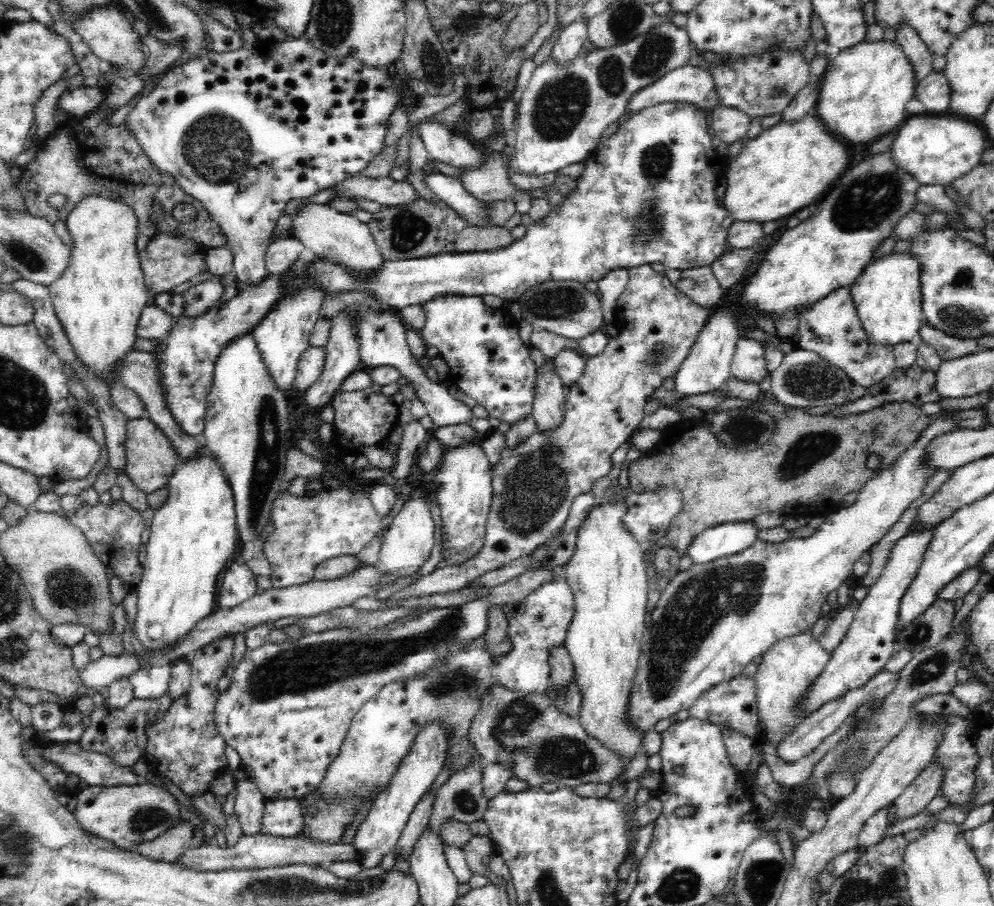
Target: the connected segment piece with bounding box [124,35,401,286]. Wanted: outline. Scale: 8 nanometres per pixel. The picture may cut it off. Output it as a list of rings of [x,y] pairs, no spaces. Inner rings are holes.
[[[302,35],[299,38],[286,39],[282,44],[259,41],[255,48],[240,48],[240,50],[222,54],[211,51],[189,60],[188,64],[168,69],[152,92],[141,98],[136,104],[136,108],[130,112],[130,116],[124,123],[157,168],[163,173],[171,174],[182,190],[201,202],[212,220],[218,223],[227,242],[230,243],[237,280],[241,285],[248,286],[261,283],[268,274],[264,259],[270,234],[274,231],[276,220],[284,211],[288,201],[292,198],[307,200],[318,191],[338,185],[344,179],[360,173],[369,164],[370,158],[376,156],[385,147],[386,124],[388,124],[390,115],[400,106],[401,102],[398,86],[398,82],[392,81],[386,68],[370,67],[352,55],[326,55],[324,51],[311,46],[309,40]]]

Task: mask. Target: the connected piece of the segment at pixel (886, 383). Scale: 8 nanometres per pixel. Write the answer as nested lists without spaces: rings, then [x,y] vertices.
[[[916,364],[907,369],[896,368],[893,375],[883,378],[873,387],[867,387],[866,396],[863,395],[826,413],[862,414],[883,403],[908,401],[910,405],[921,407],[928,402],[938,402],[941,398],[936,395],[934,380],[935,373],[922,370]]]

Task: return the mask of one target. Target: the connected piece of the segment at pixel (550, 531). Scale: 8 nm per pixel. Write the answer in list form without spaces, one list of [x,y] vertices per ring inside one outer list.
[[[650,265],[637,266],[631,269],[628,269],[629,272],[629,281],[624,289],[624,292],[618,297],[616,303],[615,317],[613,323],[620,330],[618,336],[607,337],[606,348],[598,354],[598,356],[590,357],[588,364],[584,367],[582,376],[567,390],[567,397],[565,402],[565,413],[563,414],[563,421],[559,424],[558,427],[555,427],[554,430],[551,430],[549,433],[546,431],[534,431],[534,434],[520,443],[520,446],[516,450],[508,451],[504,450],[502,452],[502,458],[498,462],[498,466],[492,471],[492,487],[493,487],[493,500],[491,501],[491,508],[489,511],[489,518],[487,521],[487,526],[485,529],[485,540],[482,548],[476,556],[469,558],[468,561],[462,562],[461,565],[452,565],[445,566],[439,569],[434,569],[427,576],[421,576],[419,579],[411,584],[406,586],[404,590],[396,592],[392,599],[396,600],[406,600],[407,598],[412,598],[415,596],[422,596],[425,594],[444,594],[452,592],[455,590],[460,590],[474,582],[480,575],[483,575],[485,572],[502,568],[505,564],[512,562],[520,557],[525,557],[526,554],[530,554],[534,549],[540,548],[541,545],[548,544],[549,541],[553,540],[553,537],[556,537],[561,533],[562,526],[565,525],[566,518],[568,517],[569,511],[571,510],[571,505],[576,497],[579,497],[580,494],[589,493],[593,488],[594,484],[600,479],[609,474],[609,471],[612,469],[613,464],[611,463],[611,455],[619,446],[624,444],[628,438],[636,431],[636,427],[640,424],[642,418],[645,414],[642,413],[644,405],[648,400],[651,399],[651,394],[662,384],[664,378],[673,377],[677,373],[678,366],[682,364],[682,361],[685,360],[686,355],[690,352],[690,348],[700,331],[706,326],[708,322],[708,311],[705,308],[702,308],[699,304],[696,304],[692,299],[688,298],[684,293],[679,291],[677,287],[669,281],[669,278],[666,278],[666,275],[654,271]]]

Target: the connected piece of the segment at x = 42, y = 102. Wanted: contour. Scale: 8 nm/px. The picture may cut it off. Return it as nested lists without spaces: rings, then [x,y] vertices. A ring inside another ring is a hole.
[[[61,78],[49,89],[46,89],[38,99],[38,104],[34,108],[34,121],[37,125],[37,134],[40,142],[58,128],[59,125],[54,118],[54,114],[57,112],[58,99],[68,90],[69,78]]]

